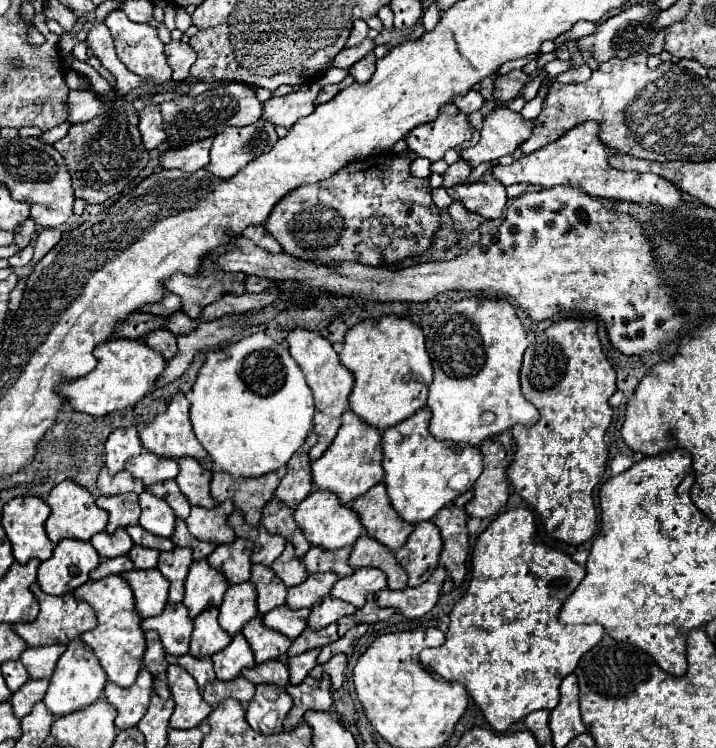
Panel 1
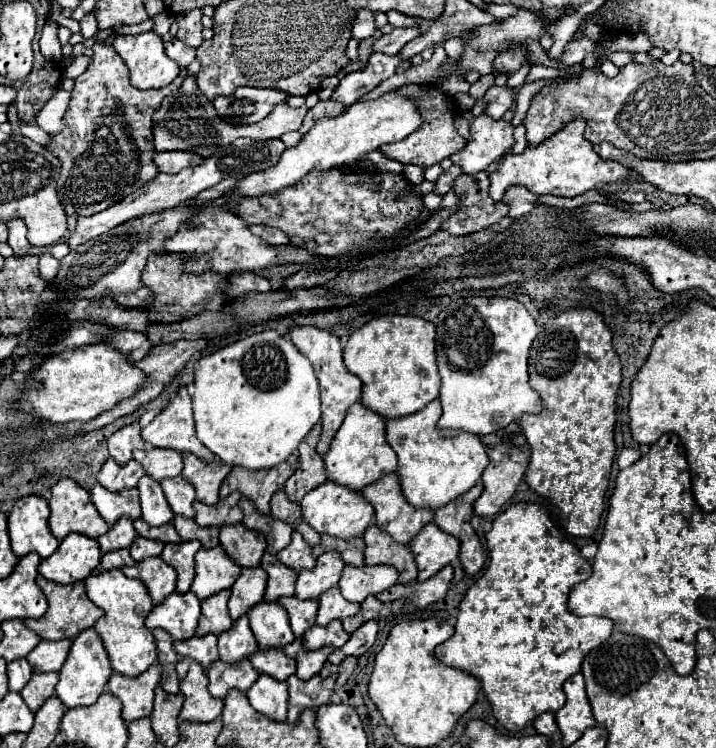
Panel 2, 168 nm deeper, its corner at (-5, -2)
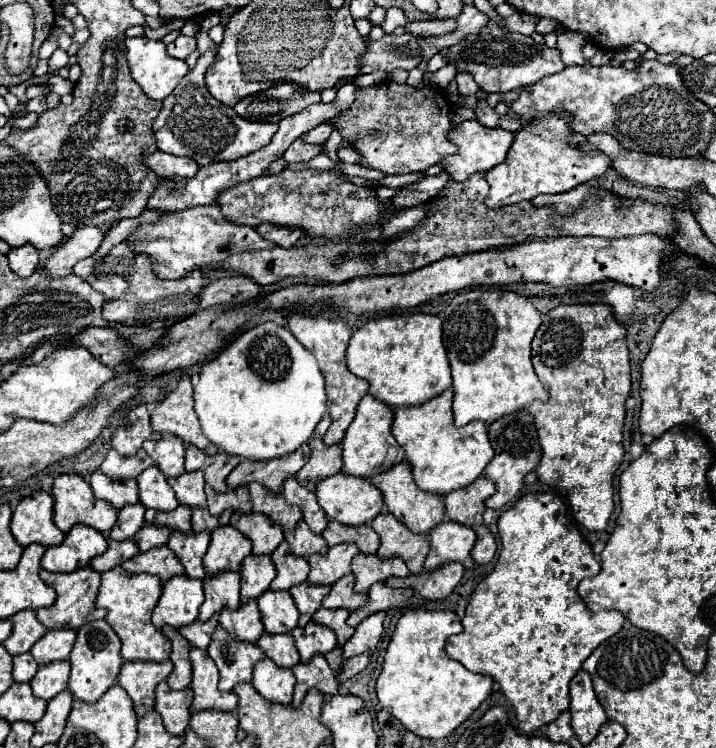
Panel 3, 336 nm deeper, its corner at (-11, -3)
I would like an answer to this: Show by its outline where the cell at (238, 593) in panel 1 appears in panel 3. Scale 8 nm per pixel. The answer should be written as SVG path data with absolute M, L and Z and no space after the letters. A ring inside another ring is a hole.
M248 556L242 562L240 570L242 582L240 582L240 600L248 602L252 598L258 598L270 588L270 582L276 576L276 568L270 560L270 556Z

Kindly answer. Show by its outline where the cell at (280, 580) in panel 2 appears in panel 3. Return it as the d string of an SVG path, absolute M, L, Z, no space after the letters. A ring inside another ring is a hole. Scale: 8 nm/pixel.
M286 540L270 554L270 558L272 558L272 562L274 562L276 570L278 570L276 578L270 584L270 590L274 590L274 592L290 590L292 586L302 584L302 580L308 578L310 566L308 566L306 558L292 556L288 552L288 542Z

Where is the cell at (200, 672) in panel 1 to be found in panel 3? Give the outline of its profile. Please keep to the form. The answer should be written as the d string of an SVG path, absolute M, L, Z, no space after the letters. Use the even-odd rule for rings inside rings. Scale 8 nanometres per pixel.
M212 616L208 622L198 622L196 620L194 624L190 624L186 628L180 628L178 632L190 642L190 646L206 650L212 642L212 634L214 634L216 626L218 626L218 616Z

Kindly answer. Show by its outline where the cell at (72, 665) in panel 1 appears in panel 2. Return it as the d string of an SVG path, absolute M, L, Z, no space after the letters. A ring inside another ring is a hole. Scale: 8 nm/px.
M94 627L84 629L70 647L68 659L60 669L60 681L56 685L56 695L58 699L68 707L82 707L82 705L92 705L96 703L96 699L100 697L100 693L104 691L108 679L112 675L112 667L108 661L108 653L104 649L104 643L100 639L100 635L96 633Z

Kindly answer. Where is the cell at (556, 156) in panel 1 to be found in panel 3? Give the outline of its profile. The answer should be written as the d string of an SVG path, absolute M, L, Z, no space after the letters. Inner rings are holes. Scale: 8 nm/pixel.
M556 112L556 116L552 114L536 122L524 122L524 128L514 134L514 144L508 150L506 160L486 172L490 184L490 194L486 198L488 208L532 200L538 194L562 194L578 184L600 178L608 168L612 168L612 160L608 160L604 152L582 152L578 146L568 142L572 134L570 120L568 114Z

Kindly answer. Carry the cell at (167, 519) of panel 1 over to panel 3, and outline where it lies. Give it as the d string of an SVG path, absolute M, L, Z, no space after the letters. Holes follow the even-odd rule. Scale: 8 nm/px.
M156 466L144 470L136 482L140 488L140 502L146 508L154 508L156 512L172 512L178 506L170 484Z

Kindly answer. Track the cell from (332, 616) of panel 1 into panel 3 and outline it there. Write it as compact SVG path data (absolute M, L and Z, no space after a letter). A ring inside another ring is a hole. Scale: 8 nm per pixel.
M348 574L344 578L340 578L336 584L332 584L330 594L324 598L322 606L328 610L336 610L336 608L346 608L346 610L358 610L366 604L368 596L366 594L356 594L354 592L354 574Z

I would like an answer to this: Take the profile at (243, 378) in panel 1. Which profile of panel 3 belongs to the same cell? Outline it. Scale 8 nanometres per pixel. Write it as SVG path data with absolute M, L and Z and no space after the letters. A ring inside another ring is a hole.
M264 322L240 334L214 360L200 368L194 402L204 436L222 452L246 460L272 460L296 452L312 436L316 424L326 414L324 376L316 358L296 342L286 326Z

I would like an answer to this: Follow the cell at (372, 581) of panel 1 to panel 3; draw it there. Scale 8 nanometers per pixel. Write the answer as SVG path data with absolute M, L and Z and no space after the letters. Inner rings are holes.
M358 554L352 560L352 572L356 576L354 588L360 594L366 594L370 586L376 582L386 582L390 576L406 578L410 574L408 566L400 558L382 560L378 556L364 556L364 554Z

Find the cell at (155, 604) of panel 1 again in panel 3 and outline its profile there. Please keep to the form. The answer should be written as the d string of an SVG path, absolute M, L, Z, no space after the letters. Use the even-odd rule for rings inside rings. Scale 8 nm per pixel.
M158 546L158 548L152 548L148 552L136 554L132 560L124 560L122 568L126 572L132 572L132 574L134 572L156 574L162 580L162 584L166 584L174 576L182 576L184 574L184 566L172 554L172 550L168 550L166 546Z

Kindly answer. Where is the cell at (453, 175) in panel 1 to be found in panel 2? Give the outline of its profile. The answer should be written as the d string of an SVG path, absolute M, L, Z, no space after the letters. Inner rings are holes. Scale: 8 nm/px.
M452 165L448 171L444 171L444 173L436 179L436 183L434 183L434 193L438 193L438 195L448 193L448 191L452 189L454 179L456 179L460 173L462 173L462 169L460 169L460 167L454 167L454 165Z

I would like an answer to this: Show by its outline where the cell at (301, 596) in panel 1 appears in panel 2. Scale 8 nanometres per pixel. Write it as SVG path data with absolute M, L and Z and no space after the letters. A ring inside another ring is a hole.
M326 551L316 559L314 569L302 569L298 573L296 597L298 599L318 599L326 589L340 581L344 561L338 551Z

